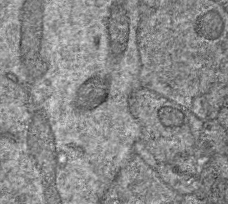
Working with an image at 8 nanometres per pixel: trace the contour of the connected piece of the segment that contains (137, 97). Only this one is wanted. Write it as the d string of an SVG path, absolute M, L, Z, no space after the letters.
M140 87L128 98L131 114L141 127L142 141L158 163L171 163L181 154L195 153L195 137L189 127L189 112L177 103Z

